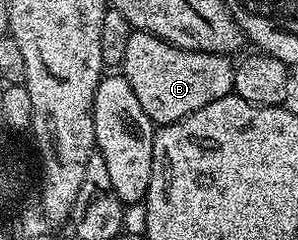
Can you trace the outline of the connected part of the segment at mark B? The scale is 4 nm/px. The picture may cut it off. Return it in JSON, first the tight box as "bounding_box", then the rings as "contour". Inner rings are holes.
{"bounding_box":[121,31,235,126],"contour":[[[138,31],[132,32],[125,47],[121,73],[156,126],[172,125],[217,99],[230,97],[235,87],[235,65],[230,56],[178,49],[152,33]]]}

